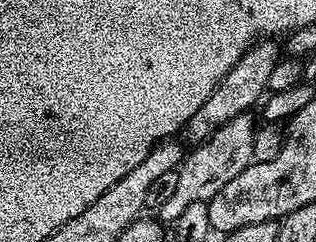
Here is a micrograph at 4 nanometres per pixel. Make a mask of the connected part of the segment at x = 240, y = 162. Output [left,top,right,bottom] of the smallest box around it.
[159,112,255,221]

